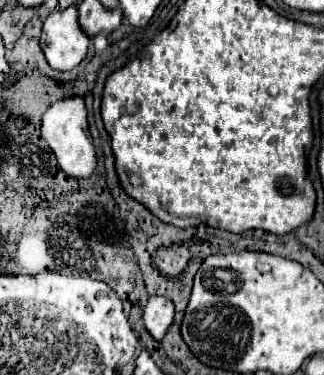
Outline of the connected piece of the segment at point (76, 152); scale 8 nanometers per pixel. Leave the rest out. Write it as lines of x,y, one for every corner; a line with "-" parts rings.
72,96
62,102
54,102
44,114
42,114
42,138
48,142
52,152
58,158
60,168
72,176
72,178
88,178
96,168
96,154
88,132
88,120
86,120
86,106
84,98

